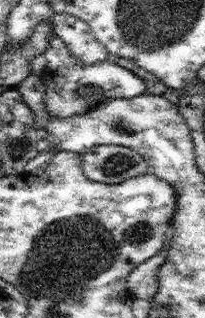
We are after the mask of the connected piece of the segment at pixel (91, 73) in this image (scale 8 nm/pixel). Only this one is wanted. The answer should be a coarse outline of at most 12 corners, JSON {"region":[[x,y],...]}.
{"region":[[60,37],[46,49],[44,111],[78,117],[98,103],[144,95],[110,63],[82,67]]}

